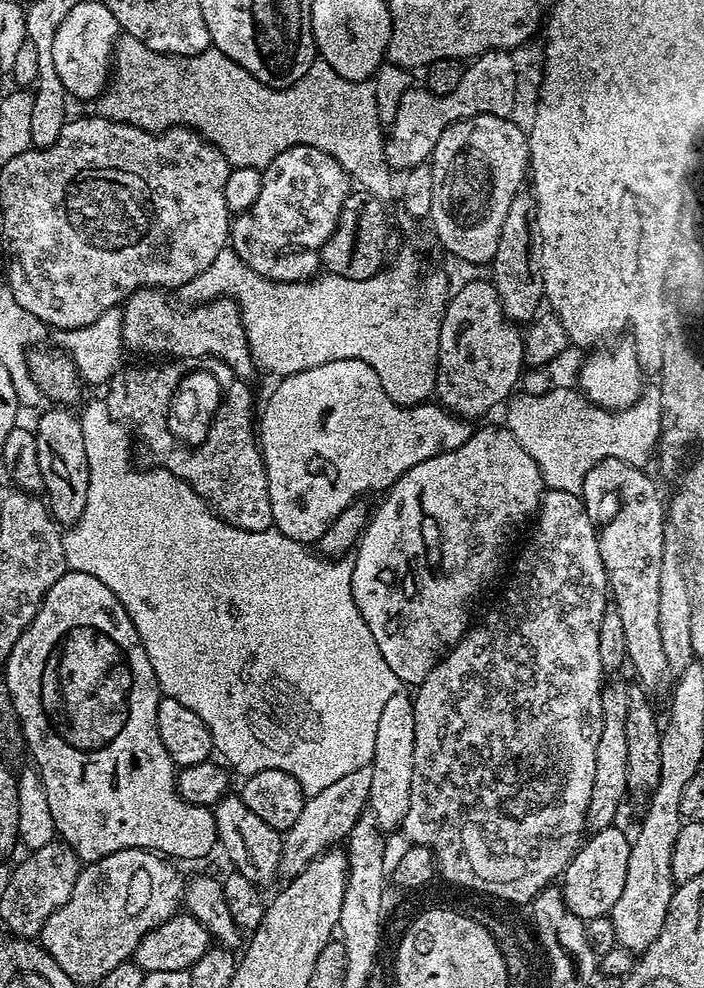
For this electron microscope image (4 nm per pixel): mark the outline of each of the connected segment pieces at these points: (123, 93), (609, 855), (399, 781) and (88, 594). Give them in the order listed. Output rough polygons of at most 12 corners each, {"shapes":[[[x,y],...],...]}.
{"shapes":[[[121,35],[99,115],[190,128],[232,168],[326,150],[388,202],[372,80],[268,88],[217,48]],[[620,826],[597,828],[562,877],[585,922],[611,913],[632,849]],[[413,697],[386,702],[366,808],[384,834],[403,825],[414,778]],[[94,574],[2,666],[79,861],[217,847],[158,738],[160,683]]]}

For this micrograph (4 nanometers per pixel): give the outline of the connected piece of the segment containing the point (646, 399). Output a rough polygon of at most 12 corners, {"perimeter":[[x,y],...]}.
{"perimeter":[[656,386],[627,409],[556,388],[509,396],[503,427],[545,489],[580,496],[598,462],[657,455]]}

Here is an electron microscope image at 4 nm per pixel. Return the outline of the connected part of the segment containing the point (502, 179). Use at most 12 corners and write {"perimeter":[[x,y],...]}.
{"perimeter":[[478,114],[430,157],[441,246],[491,265],[528,134]]}

